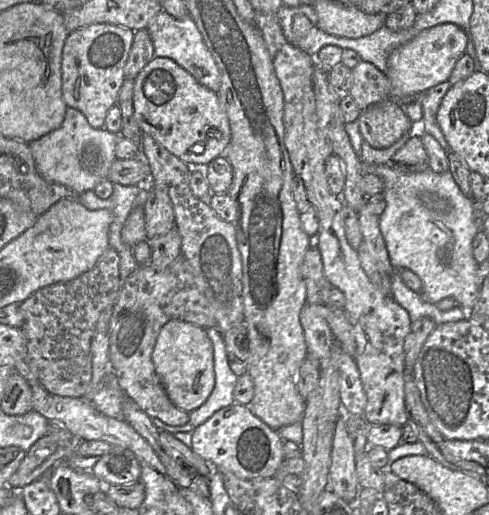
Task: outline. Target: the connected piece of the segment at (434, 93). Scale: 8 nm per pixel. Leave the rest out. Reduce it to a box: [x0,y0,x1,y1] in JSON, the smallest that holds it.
[415,81,452,152]

